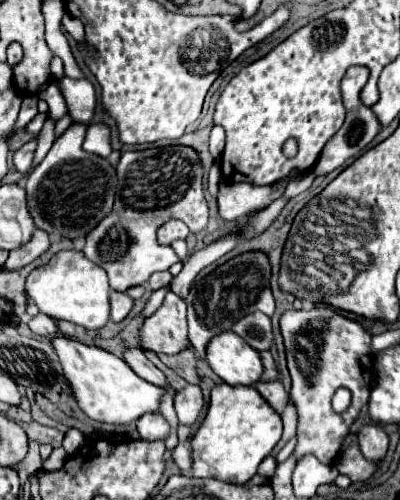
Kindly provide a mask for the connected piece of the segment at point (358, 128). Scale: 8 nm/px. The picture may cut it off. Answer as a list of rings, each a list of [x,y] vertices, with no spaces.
[[[353,66],[353,68],[347,70],[345,78],[341,80],[341,96],[343,96],[343,106],[345,106],[345,110],[347,110],[347,118],[345,118],[345,124],[339,128],[339,132],[323,146],[323,150],[321,150],[319,158],[317,158],[317,164],[313,166],[315,176],[323,176],[323,174],[333,172],[333,170],[339,168],[347,158],[357,156],[357,154],[379,134],[381,124],[379,124],[377,116],[375,116],[373,110],[367,108],[367,106],[361,102],[361,98],[359,98],[359,92],[361,92],[361,88],[365,86],[367,78],[369,78],[367,68],[363,68],[363,66]]]

